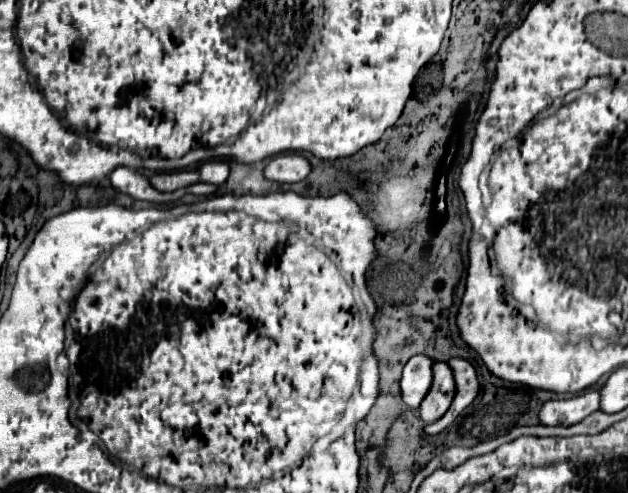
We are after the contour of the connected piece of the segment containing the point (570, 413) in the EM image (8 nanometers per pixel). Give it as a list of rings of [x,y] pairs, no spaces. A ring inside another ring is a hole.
[[[590,390],[572,398],[550,400],[538,412],[542,426],[572,426],[598,410],[598,392]]]

